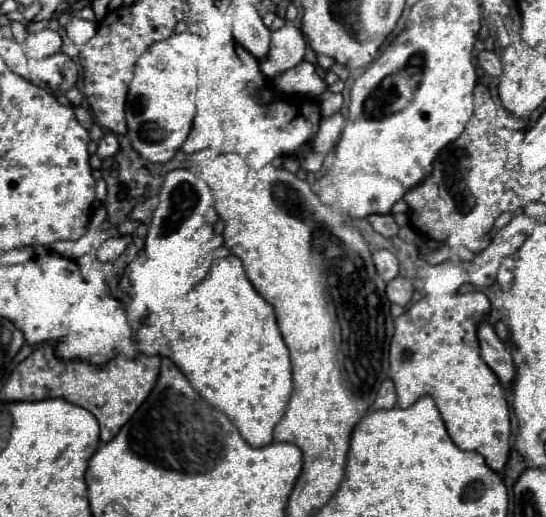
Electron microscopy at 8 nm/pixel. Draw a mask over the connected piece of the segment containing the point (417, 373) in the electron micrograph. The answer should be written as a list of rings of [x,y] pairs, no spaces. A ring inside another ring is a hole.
[[[484,293],[442,295],[442,297],[428,295],[418,303],[414,303],[404,315],[396,319],[396,333],[390,343],[390,379],[394,381],[400,409],[406,409],[414,405],[420,397],[430,395],[456,447],[480,453],[486,459],[486,465],[492,471],[500,473],[508,463],[508,455],[510,455],[508,403],[498,377],[482,361],[478,341],[476,341],[476,325],[482,321],[488,309],[490,309],[490,303]]]

